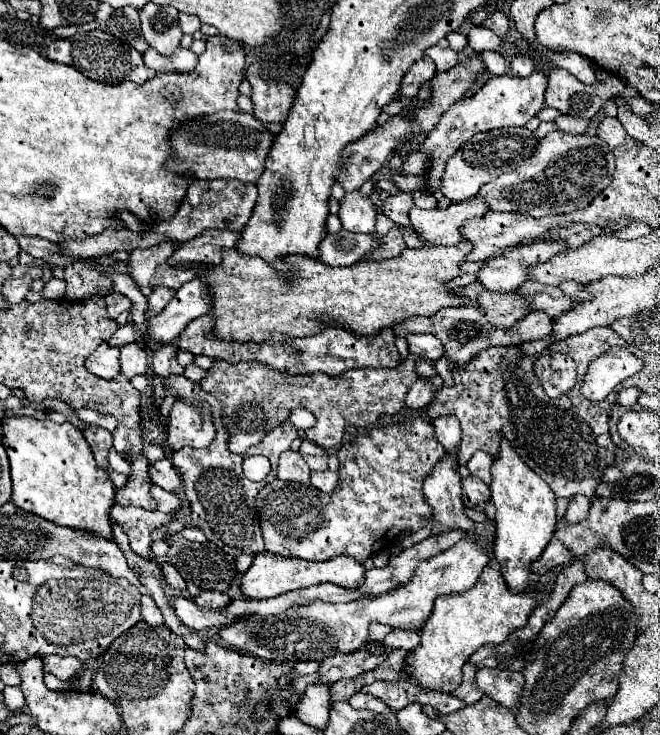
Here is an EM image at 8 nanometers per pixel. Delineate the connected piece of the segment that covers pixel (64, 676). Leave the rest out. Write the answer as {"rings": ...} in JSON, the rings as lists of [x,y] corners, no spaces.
{"rings":[[[45,656],[43,670],[55,674],[59,680],[69,680],[83,670],[83,662],[75,656]]]}

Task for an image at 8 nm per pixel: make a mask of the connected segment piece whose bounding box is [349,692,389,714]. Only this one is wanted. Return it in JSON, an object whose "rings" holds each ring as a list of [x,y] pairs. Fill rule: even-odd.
{"rings":[[[355,692],[351,698],[349,698],[349,704],[353,708],[367,708],[367,710],[373,710],[373,712],[389,712],[389,708],[375,696],[371,694],[365,694],[365,692]]]}

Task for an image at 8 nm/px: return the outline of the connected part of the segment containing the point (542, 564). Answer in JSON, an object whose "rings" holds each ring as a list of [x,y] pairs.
{"rings":[[[551,540],[549,546],[543,550],[541,558],[533,564],[533,572],[535,574],[545,574],[551,568],[557,568],[561,564],[567,564],[569,560],[573,560],[575,556],[569,552],[569,548],[565,548],[565,544],[561,544],[559,540]]]}

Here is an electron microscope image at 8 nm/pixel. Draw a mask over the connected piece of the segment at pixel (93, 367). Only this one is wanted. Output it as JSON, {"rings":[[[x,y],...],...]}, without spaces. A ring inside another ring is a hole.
{"rings":[[[103,342],[85,362],[85,368],[99,378],[115,378],[119,374],[119,350]]]}

